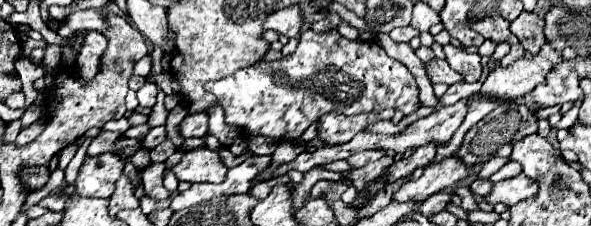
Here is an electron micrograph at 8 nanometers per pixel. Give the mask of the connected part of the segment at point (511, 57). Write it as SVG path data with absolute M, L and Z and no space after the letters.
M512 36L512 38L510 38L510 46L512 46L512 48L510 48L510 54L502 60L502 66L510 66L512 62L516 62L518 58L522 58L522 56L524 56L524 48L520 46L518 38L514 38L514 36Z

